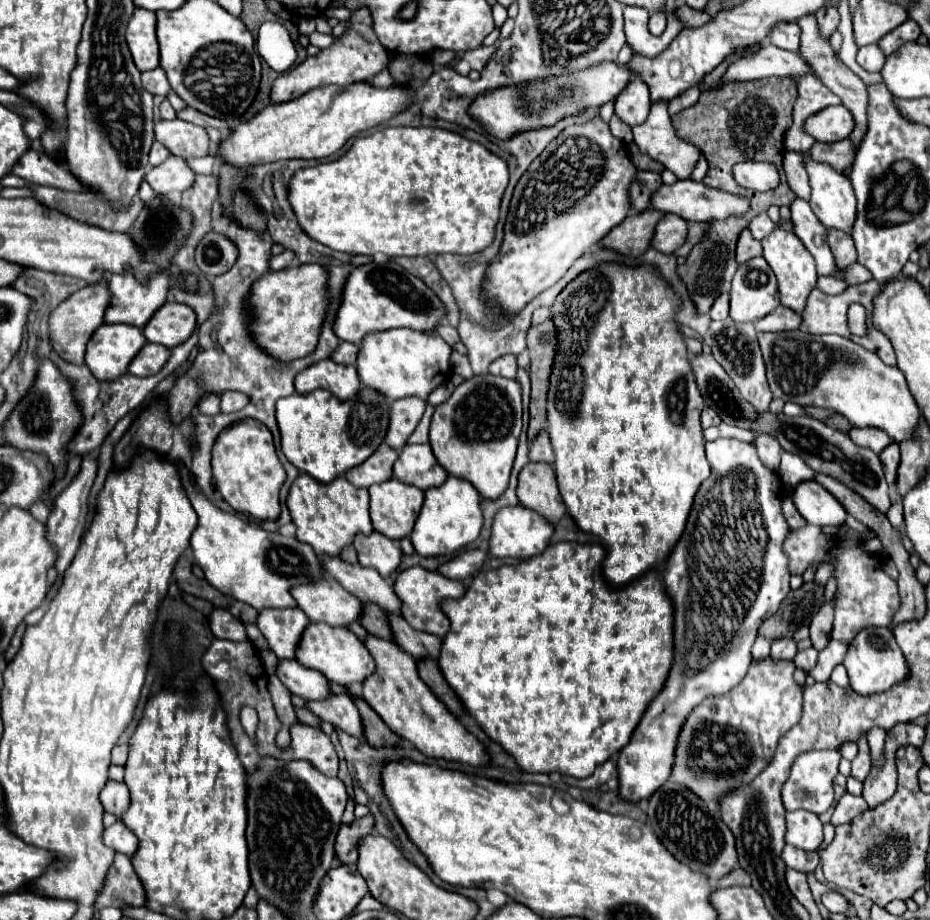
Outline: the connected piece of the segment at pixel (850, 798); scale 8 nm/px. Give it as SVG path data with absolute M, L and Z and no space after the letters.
M845 792L845 794L841 796L841 800L837 802L837 806L835 806L835 812L833 812L833 816L831 816L831 824L833 824L833 826L847 824L847 822L851 822L855 816L863 814L867 808L869 808L869 806L867 806L867 802L865 802L861 796L853 796L853 794Z

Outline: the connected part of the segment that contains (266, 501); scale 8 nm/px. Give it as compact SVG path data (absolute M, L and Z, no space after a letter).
M241 420L225 428L213 444L211 466L217 490L235 512L257 520L275 520L279 516L279 490L285 482L285 468L279 462L273 436L265 424L259 424L257 420Z

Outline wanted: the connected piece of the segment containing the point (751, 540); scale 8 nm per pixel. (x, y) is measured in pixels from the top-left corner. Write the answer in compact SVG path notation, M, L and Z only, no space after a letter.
M735 438L707 442L705 452L713 472L701 484L685 532L663 566L663 584L673 602L673 664L661 692L651 700L629 744L619 752L619 794L633 802L649 798L655 788L667 782L673 770L677 738L687 716L705 698L729 692L743 680L751 664L751 646L759 624L779 608L791 590L791 574L787 574L783 556L783 540L789 528L781 514L781 496L775 492L775 472L761 464L753 444Z

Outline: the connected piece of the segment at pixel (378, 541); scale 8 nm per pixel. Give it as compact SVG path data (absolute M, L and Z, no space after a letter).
M371 532L369 536L355 536L353 548L361 566L375 568L383 578L397 570L401 562L401 548L395 540L387 538L381 532Z

